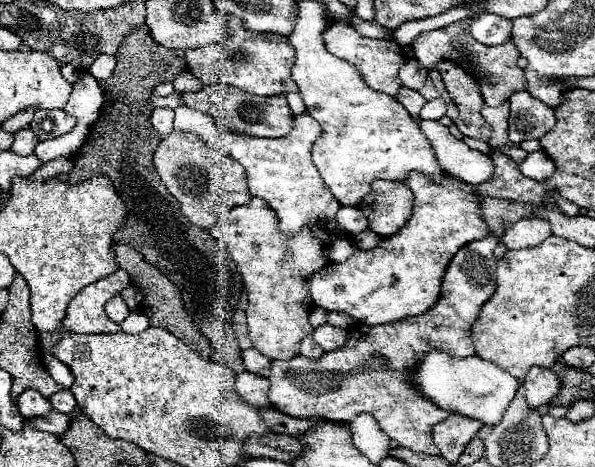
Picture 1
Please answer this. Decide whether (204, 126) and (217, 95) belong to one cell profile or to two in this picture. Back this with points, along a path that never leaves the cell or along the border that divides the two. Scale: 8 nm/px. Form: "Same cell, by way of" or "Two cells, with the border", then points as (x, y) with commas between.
Two cells, with the border (185, 105), (193, 110), (210, 114), (215, 124), (227, 132), (265, 138), (282, 138), (288, 134)

